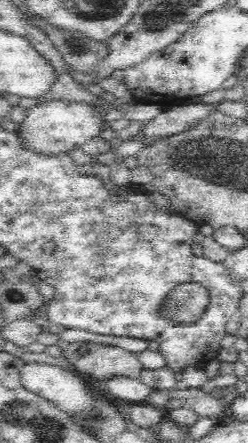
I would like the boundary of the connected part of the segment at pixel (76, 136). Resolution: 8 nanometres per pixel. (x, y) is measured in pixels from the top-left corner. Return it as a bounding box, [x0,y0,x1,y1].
[19,99,106,154]

